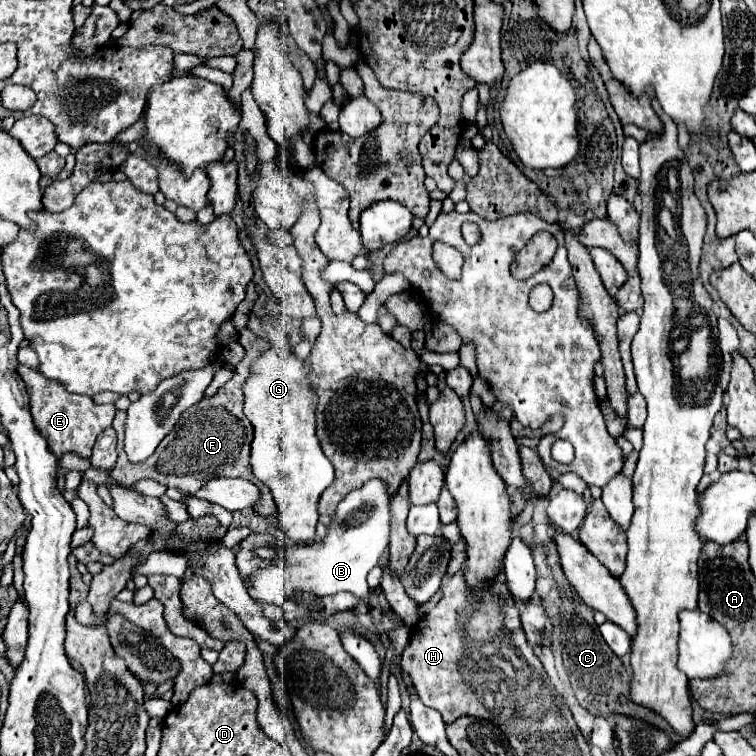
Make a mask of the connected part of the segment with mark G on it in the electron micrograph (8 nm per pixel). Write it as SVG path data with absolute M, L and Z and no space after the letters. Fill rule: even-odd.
M265 320L265 332L271 348L253 362L251 376L243 386L243 414L249 418L255 434L251 442L251 470L275 498L279 528L289 540L305 544L315 536L319 522L317 500L335 480L335 470L315 434L317 394L307 382L305 362L293 354L293 348L275 320Z

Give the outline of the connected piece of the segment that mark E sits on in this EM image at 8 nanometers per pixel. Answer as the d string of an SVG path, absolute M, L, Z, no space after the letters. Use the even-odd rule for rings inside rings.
M17 364L17 372L21 380L25 382L25 390L29 394L29 408L33 416L33 424L39 430L39 434L47 440L49 450L57 456L57 472L59 472L59 460L63 454L73 452L81 458L91 456L91 448L97 440L97 436L111 426L115 416L113 404L95 404L89 396L81 394L69 394L61 384L55 384L53 380L41 376L39 370L33 370L29 366Z

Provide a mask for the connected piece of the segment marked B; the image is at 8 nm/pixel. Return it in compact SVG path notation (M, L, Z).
M369 480L361 490L349 492L337 506L327 538L315 544L285 547L279 560L247 576L249 596L257 604L275 604L279 608L297 592L311 592L315 596L351 592L367 600L369 586L365 578L389 546L389 502L381 480Z

